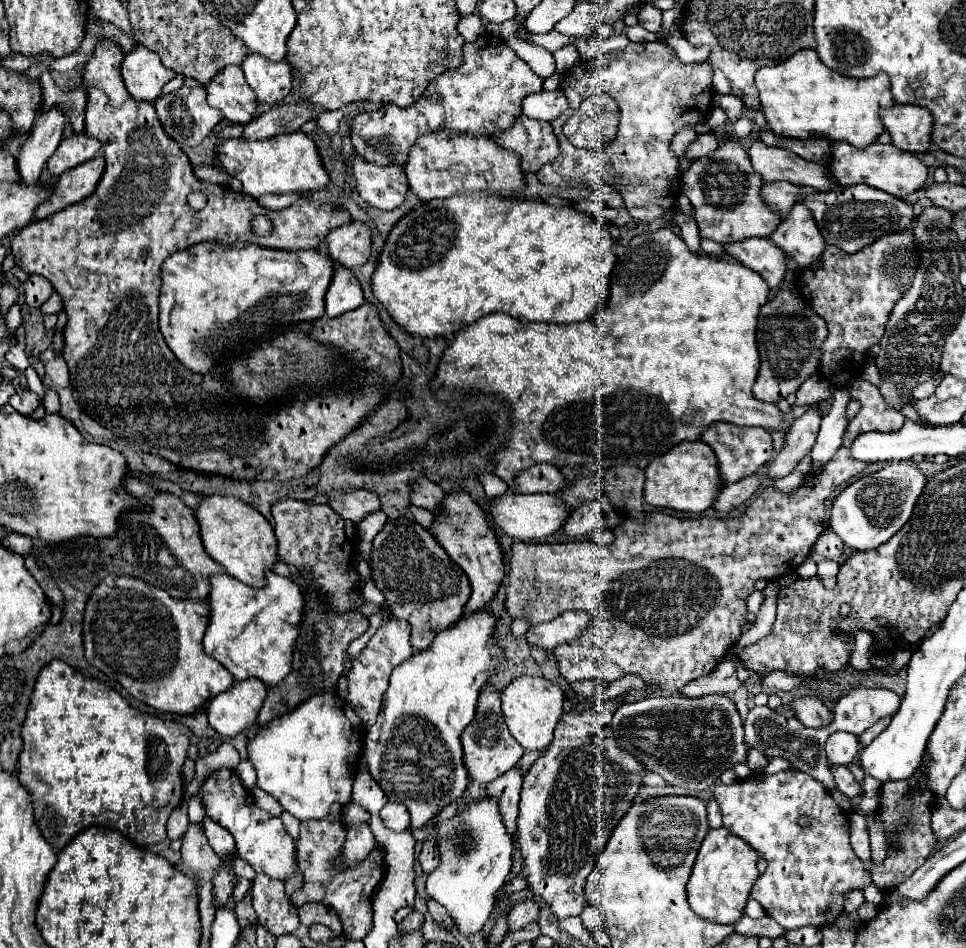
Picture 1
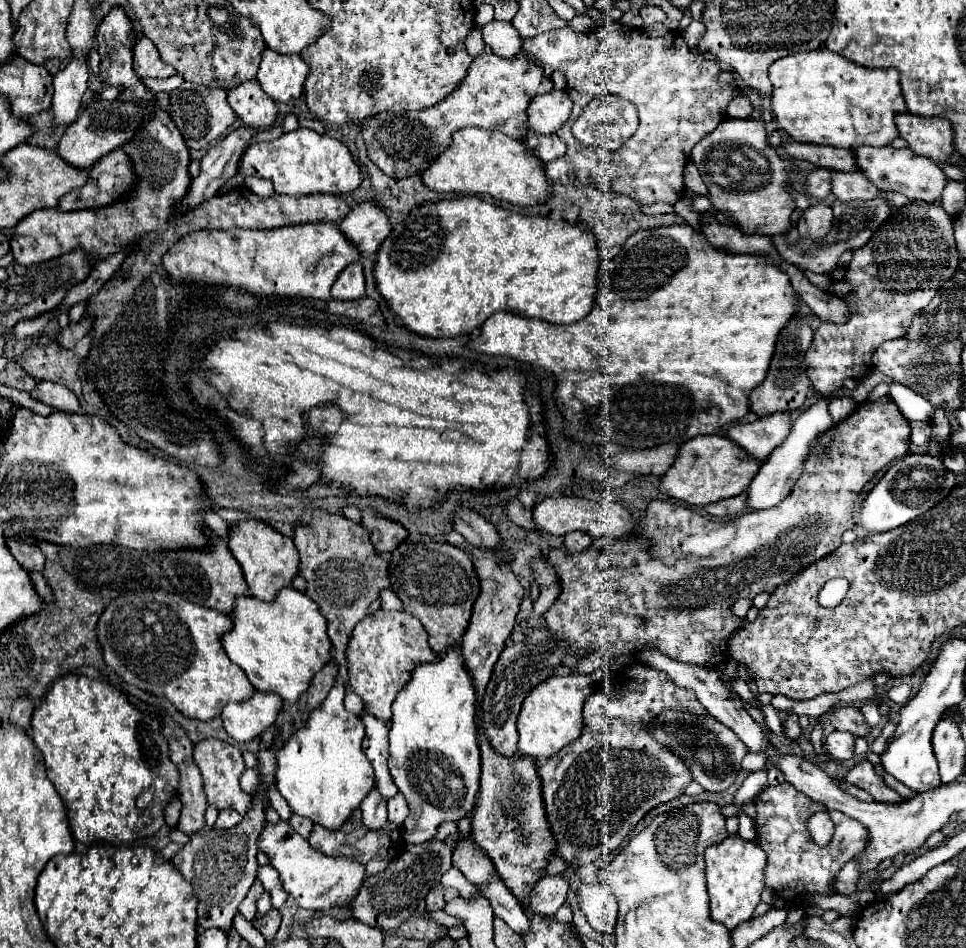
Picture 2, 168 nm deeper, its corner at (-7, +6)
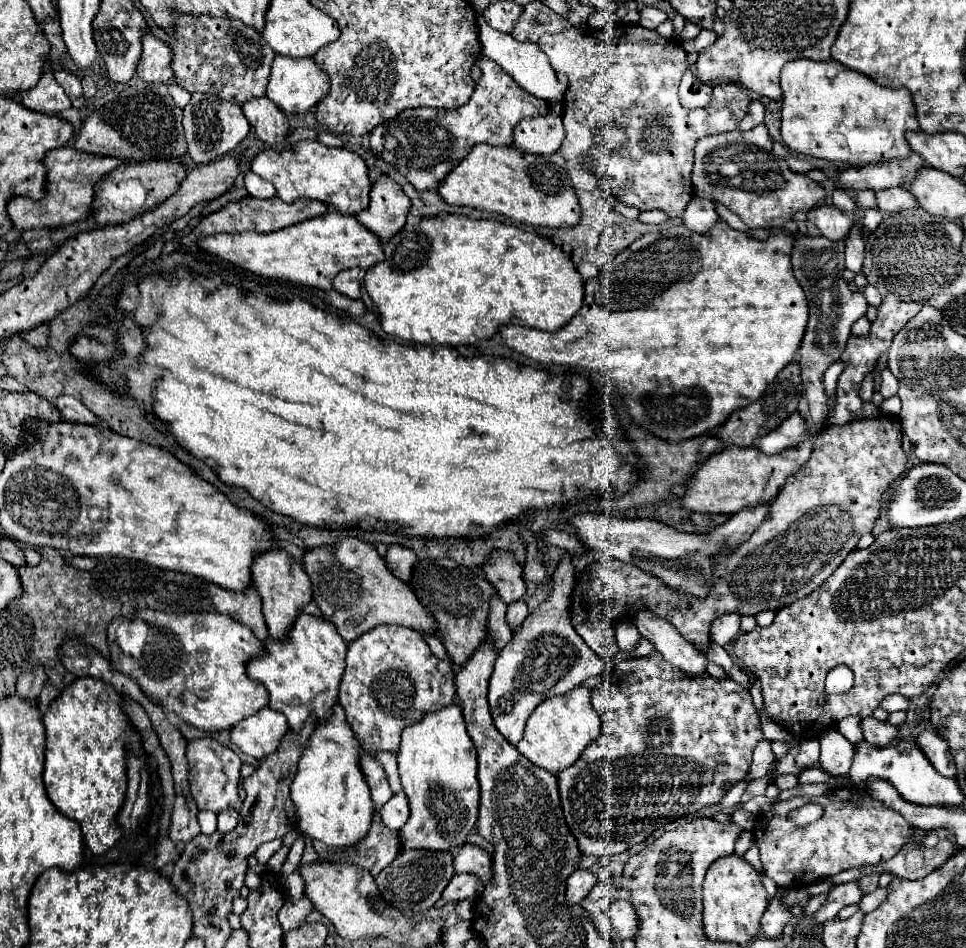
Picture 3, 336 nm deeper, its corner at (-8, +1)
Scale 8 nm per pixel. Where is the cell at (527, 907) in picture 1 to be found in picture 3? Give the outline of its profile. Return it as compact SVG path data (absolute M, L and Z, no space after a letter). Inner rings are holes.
M581 869L573 871L571 877L567 879L567 891L565 891L567 903L569 905L581 903L587 897L587 893L591 891L591 887L595 885L595 881L597 881L597 877L591 871L581 871Z

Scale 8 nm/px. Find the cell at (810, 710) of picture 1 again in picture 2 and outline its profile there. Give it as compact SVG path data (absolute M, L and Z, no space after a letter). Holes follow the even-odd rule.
M852 706L834 708L834 712L830 714L830 724L836 730L846 730L846 732L852 732L854 736L864 736L864 738L870 736L870 732L872 732L872 728L862 718L862 712Z

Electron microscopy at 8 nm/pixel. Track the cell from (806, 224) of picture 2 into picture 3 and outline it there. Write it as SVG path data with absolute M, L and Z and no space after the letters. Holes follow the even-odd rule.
M823 205L823 207L811 209L809 211L809 221L827 239L843 239L853 225L853 221L833 205Z

